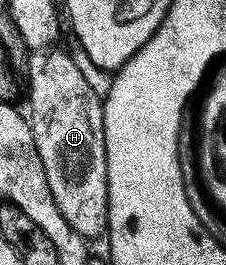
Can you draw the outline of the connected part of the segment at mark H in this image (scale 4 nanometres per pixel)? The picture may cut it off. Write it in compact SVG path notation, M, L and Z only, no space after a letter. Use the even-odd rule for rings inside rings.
M45 48L39 52L29 53L26 59L26 71L28 70L28 110L26 109L26 117L29 126L32 127L34 148L38 148L38 156L42 160L42 168L46 172L46 184L50 188L50 196L54 200L54 204L58 206L58 212L62 212L62 216L66 218L66 224L70 224L74 233L82 235L86 240L93 240L92 238L98 237L99 234L101 237L108 229L108 173L106 172L106 154L104 152L104 111L101 99L96 98L94 92L90 90L85 77L75 67L71 55L63 49L62 51L54 49Z

